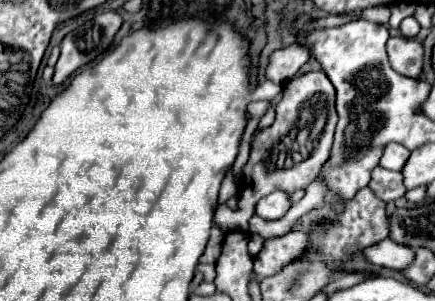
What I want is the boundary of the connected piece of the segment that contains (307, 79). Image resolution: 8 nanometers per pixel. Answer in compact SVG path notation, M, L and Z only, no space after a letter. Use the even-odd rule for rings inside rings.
M308 72L292 78L284 86L284 98L276 108L276 120L272 126L260 130L252 140L250 158L242 168L238 208L232 210L228 206L218 206L213 222L222 228L222 232L248 232L248 222L260 198L274 190L292 194L298 188L308 188L330 156L336 122L338 114L334 104L334 86L330 84L328 76L324 72Z

